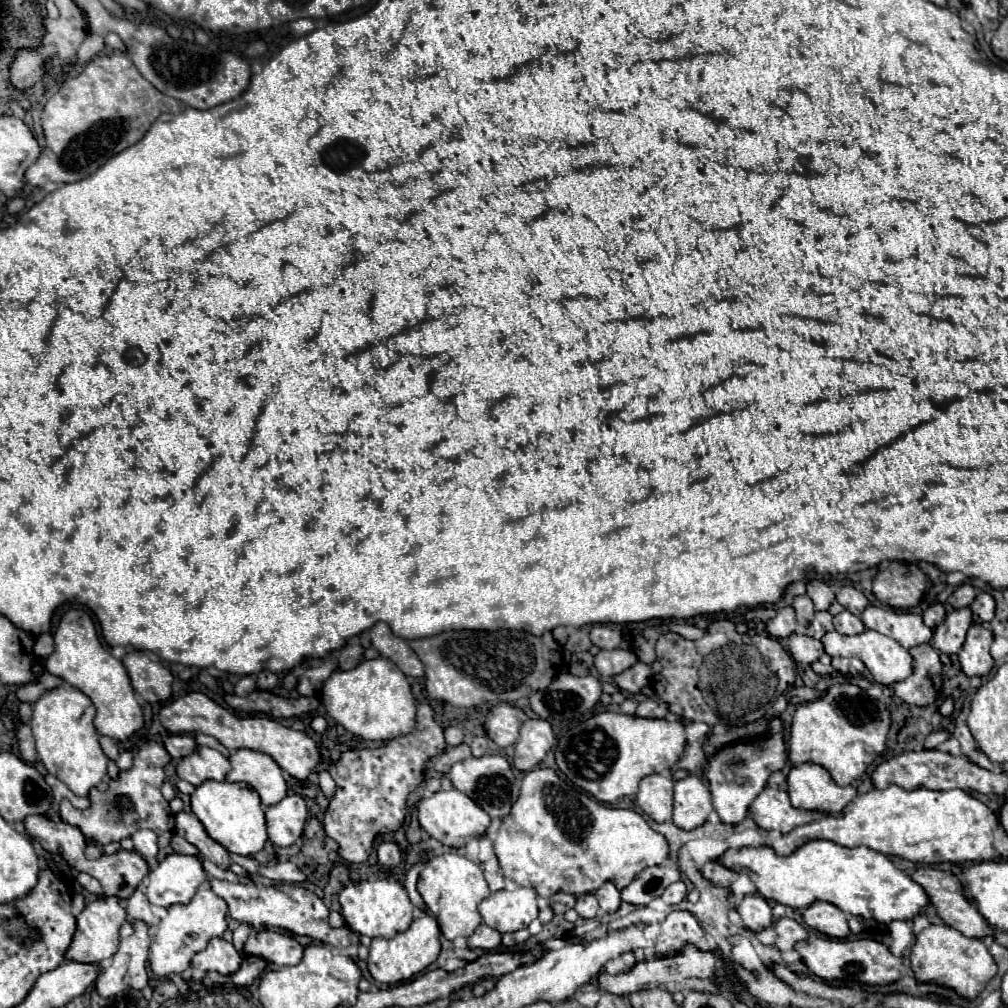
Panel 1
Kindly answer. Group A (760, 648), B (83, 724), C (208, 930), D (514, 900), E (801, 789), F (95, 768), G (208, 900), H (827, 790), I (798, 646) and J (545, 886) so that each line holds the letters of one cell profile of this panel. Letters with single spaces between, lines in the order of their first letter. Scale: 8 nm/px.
A
B F
C G
D
E H
I
J

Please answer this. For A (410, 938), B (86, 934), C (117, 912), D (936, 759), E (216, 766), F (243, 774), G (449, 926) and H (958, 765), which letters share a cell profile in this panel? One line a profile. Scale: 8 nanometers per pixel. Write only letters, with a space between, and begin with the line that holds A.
A
B C
D H
E
F
G

